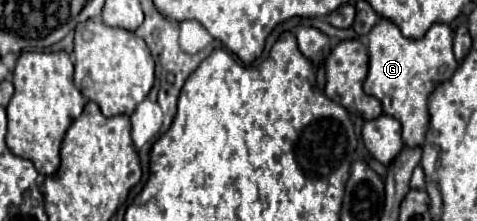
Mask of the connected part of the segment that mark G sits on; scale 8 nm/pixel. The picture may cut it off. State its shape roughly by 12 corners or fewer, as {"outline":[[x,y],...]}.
{"outline":[[450,26],[368,32],[364,92],[422,146],[428,96],[458,68]]}

